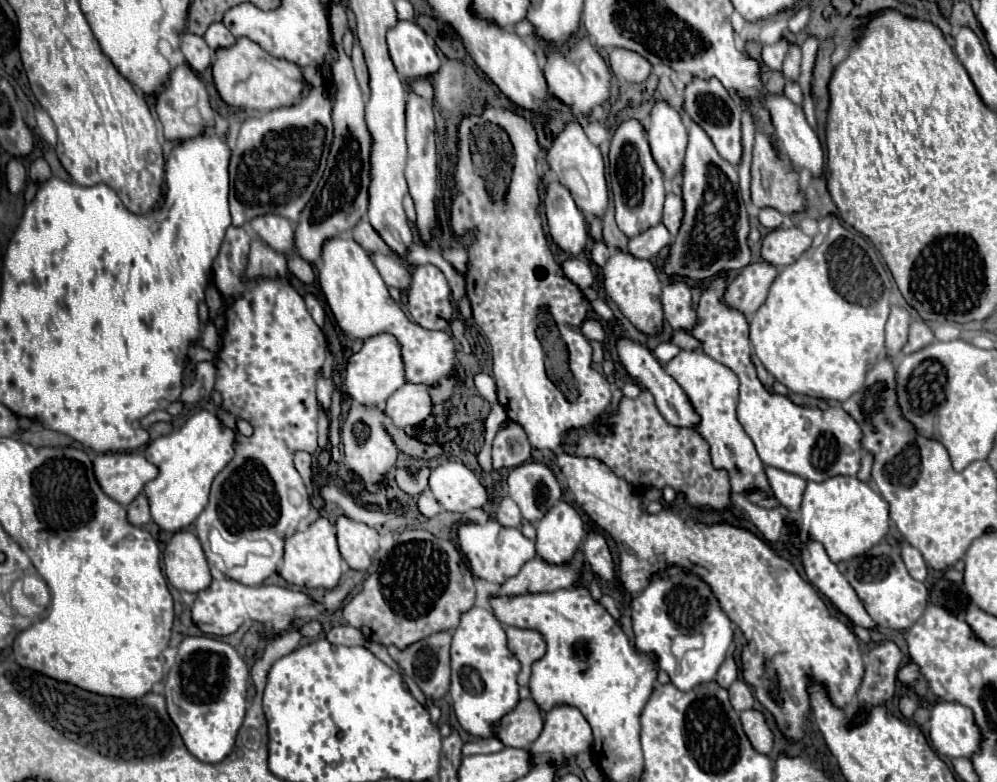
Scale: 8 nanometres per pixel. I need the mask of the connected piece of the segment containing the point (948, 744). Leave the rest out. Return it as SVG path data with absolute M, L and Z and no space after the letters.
M938 702L932 708L932 716L930 716L930 740L936 752L942 756L970 758L980 748L980 730L974 724L972 710L958 702Z

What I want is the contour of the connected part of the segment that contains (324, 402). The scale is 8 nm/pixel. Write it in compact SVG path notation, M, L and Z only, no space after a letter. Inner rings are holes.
M320 378L320 380L318 380L316 394L318 394L318 402L320 402L320 406L324 408L324 412L330 410L330 404L332 404L332 390L334 390L334 382L332 382L330 378Z

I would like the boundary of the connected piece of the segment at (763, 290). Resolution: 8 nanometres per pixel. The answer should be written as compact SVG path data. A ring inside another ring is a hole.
M768 262L748 264L728 284L728 288L722 296L722 302L728 308L740 310L744 316L752 316L764 304L776 274L778 274L778 270Z

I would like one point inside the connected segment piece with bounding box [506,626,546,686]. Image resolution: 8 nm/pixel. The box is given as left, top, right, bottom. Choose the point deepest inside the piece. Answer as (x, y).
(527, 645)

